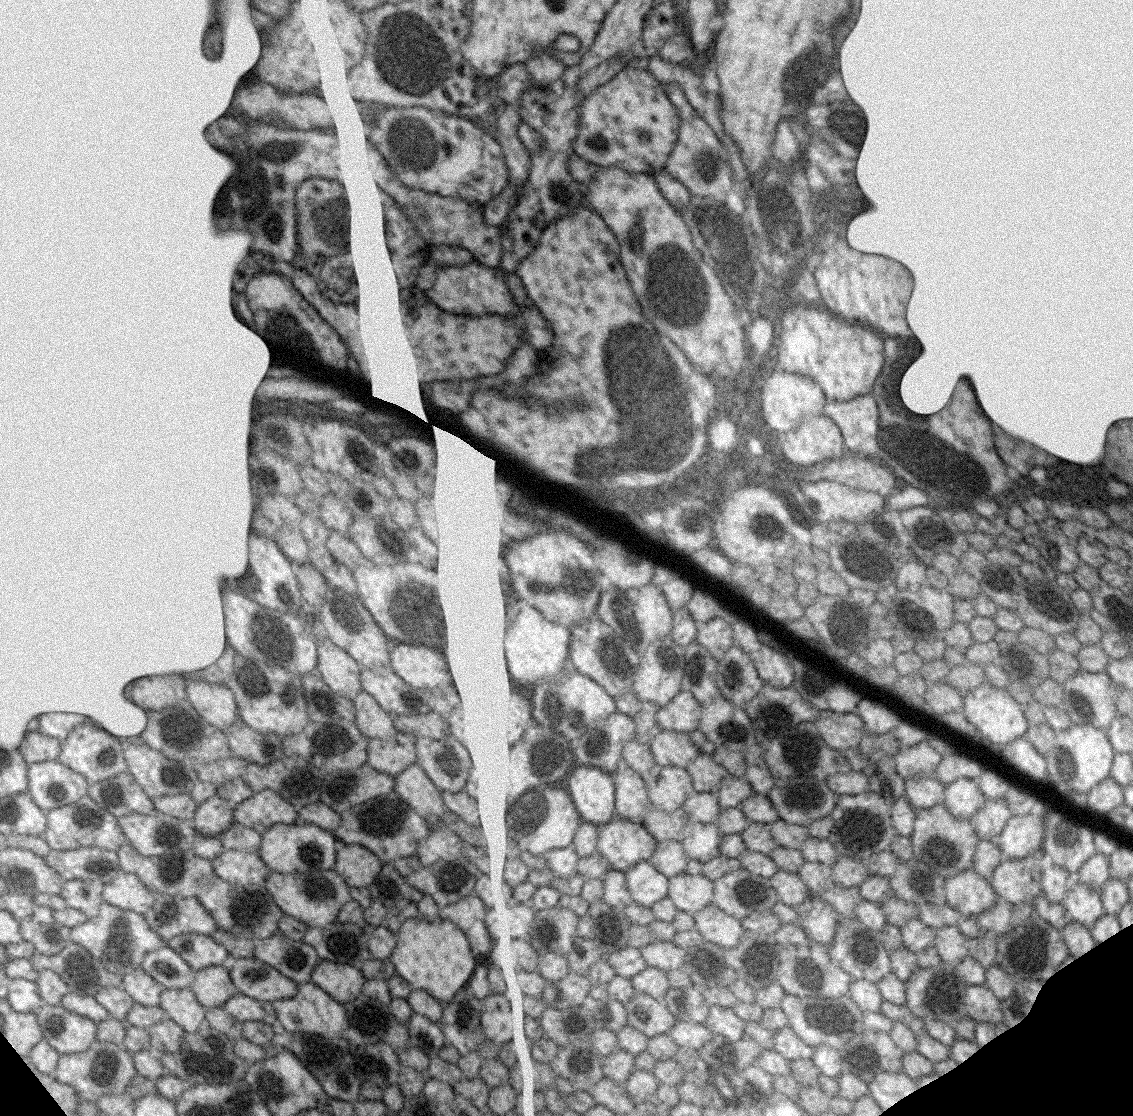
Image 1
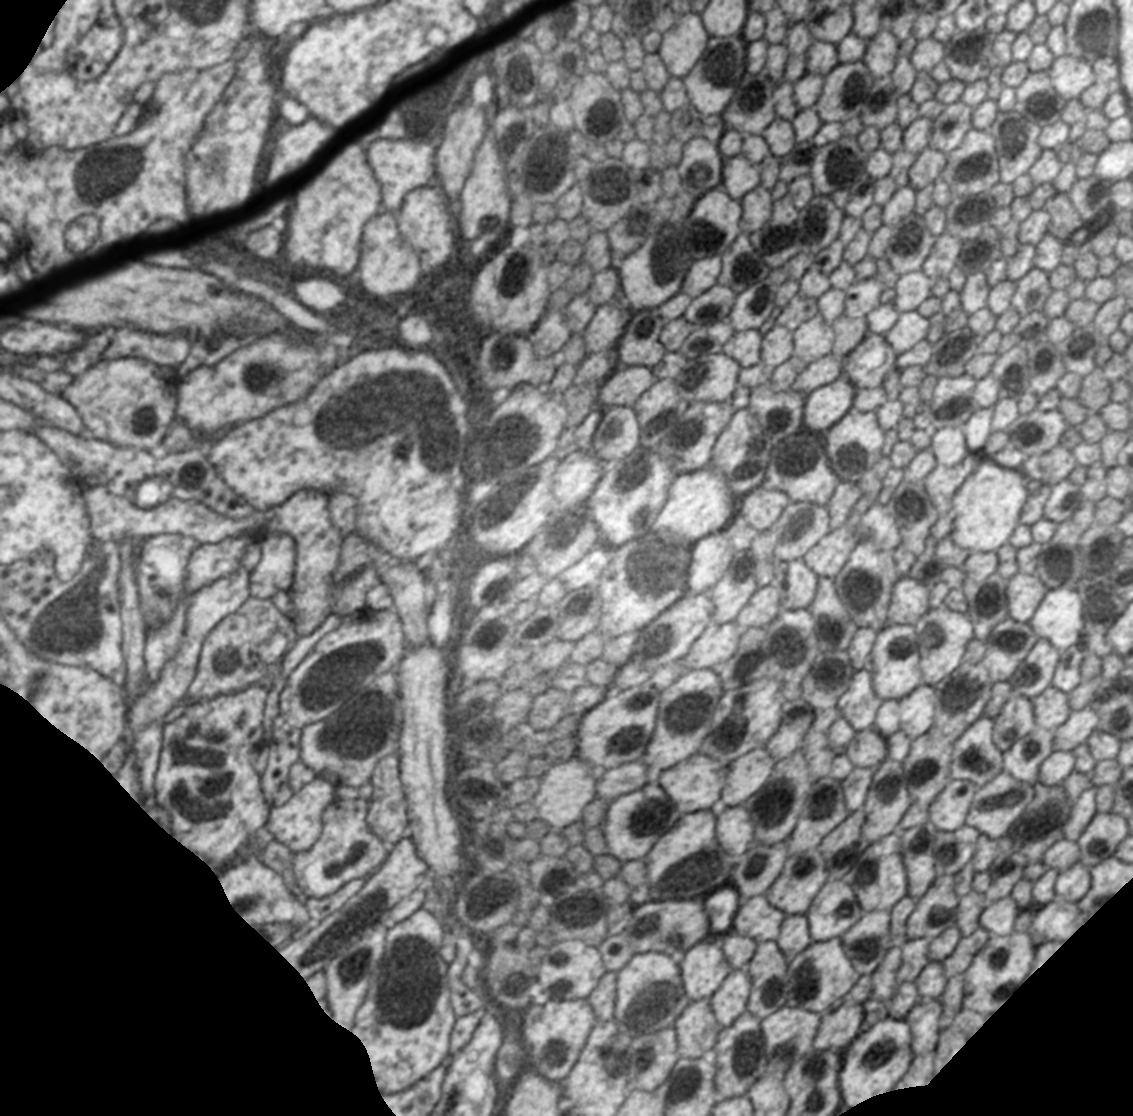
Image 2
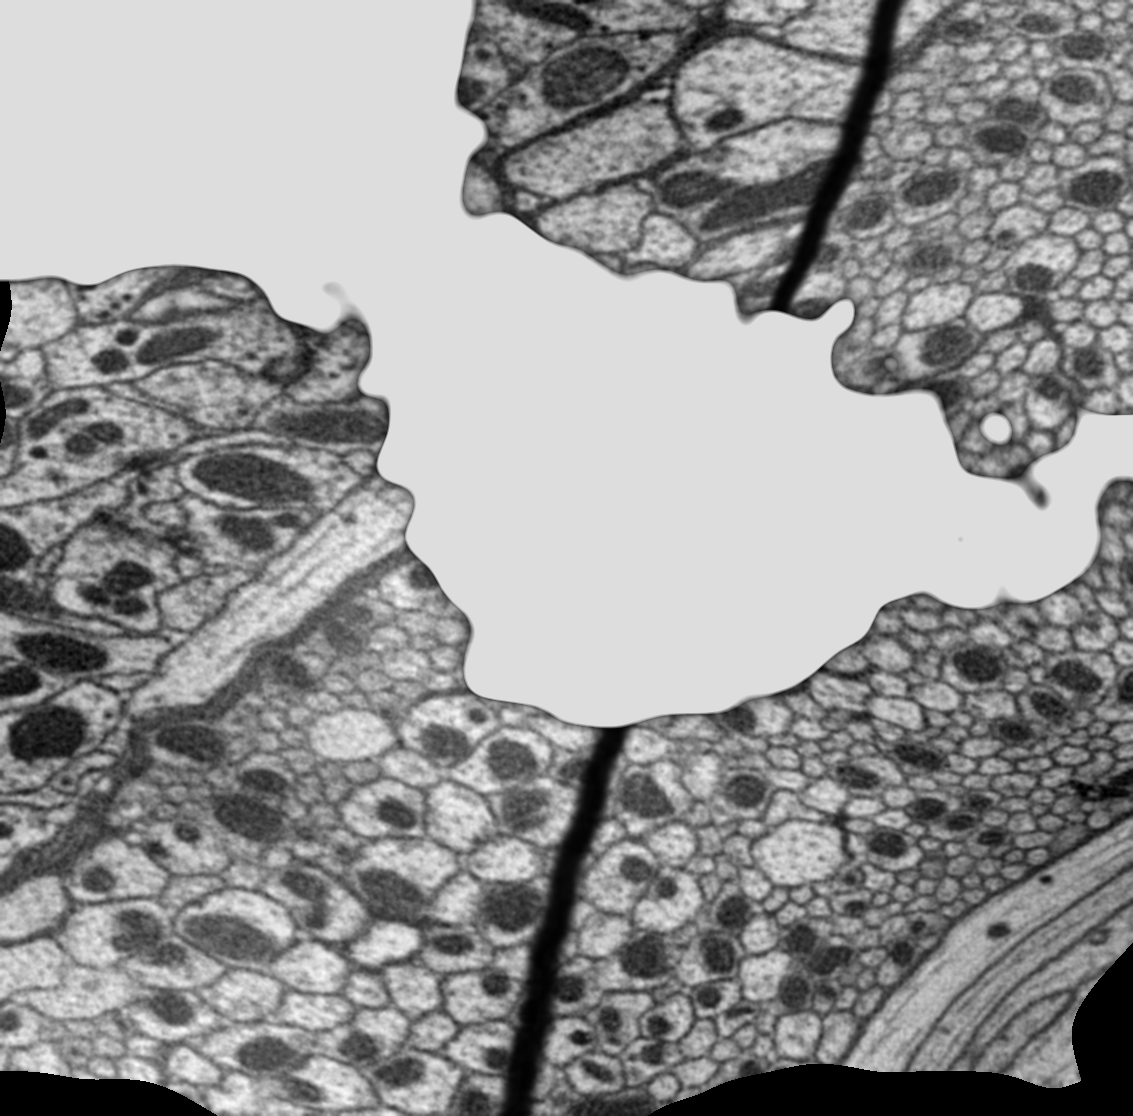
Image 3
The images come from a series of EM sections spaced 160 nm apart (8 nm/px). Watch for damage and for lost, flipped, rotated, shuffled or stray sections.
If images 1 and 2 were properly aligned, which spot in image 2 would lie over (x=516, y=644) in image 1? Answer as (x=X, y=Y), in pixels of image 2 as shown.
(x=696, y=524)

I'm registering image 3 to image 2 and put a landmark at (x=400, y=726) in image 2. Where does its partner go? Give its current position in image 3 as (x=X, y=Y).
(x=284, y=567)

